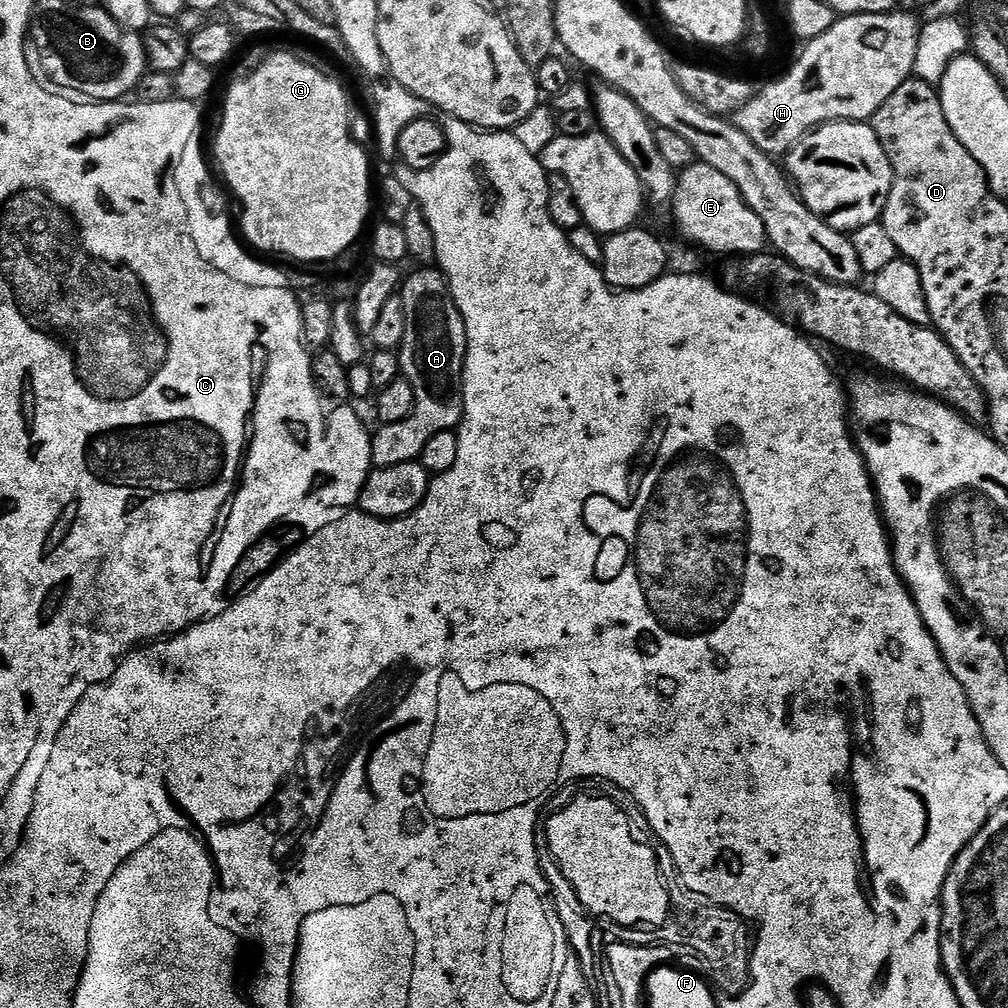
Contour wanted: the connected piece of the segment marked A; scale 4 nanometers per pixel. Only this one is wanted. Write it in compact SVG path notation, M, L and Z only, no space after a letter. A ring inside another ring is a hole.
M424 266L412 277L403 281L398 293L405 308L406 332L398 349L400 371L403 379L414 386L414 410L410 418L393 424L380 424L372 437L372 463L377 468L386 466L402 466L402 462L419 460L426 442L434 438L434 434L451 432L459 429L460 421L464 419L464 359L468 353L466 326L458 306L452 301L448 292L448 282L443 272L432 266Z

